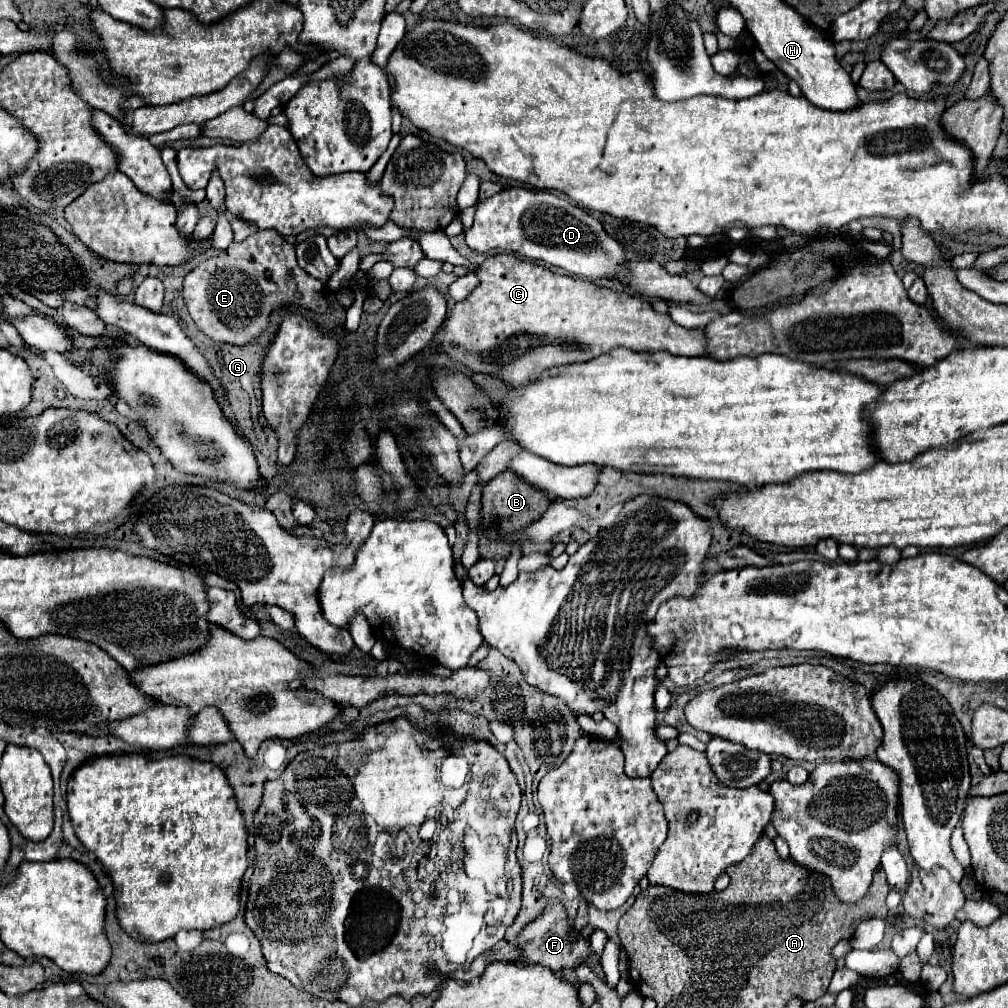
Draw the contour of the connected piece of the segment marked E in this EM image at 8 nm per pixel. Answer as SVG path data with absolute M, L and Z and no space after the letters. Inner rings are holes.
M274 228L258 230L244 242L232 242L222 254L200 262L188 272L182 296L196 326L208 338L228 344L246 344L262 334L268 324L268 314L280 304L292 302L316 312L328 308L324 300L324 284L298 266L294 246Z

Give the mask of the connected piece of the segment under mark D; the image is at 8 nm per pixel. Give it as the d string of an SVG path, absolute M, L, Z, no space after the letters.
M506 188L492 198L480 200L478 210L476 204L464 210L460 220L466 230L466 244L474 252L490 252L496 248L512 250L530 260L542 262L546 266L558 266L570 274L586 276L590 280L614 278L614 268L626 260L620 244L604 232L596 218L592 218L580 206L574 206L570 200L548 192Z

